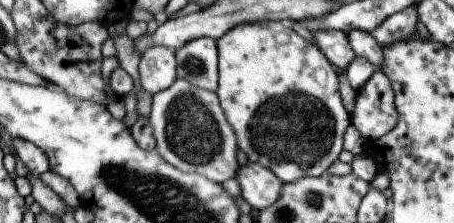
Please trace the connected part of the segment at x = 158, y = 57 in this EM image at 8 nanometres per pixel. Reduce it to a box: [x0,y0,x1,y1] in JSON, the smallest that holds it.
[139,47,178,95]

